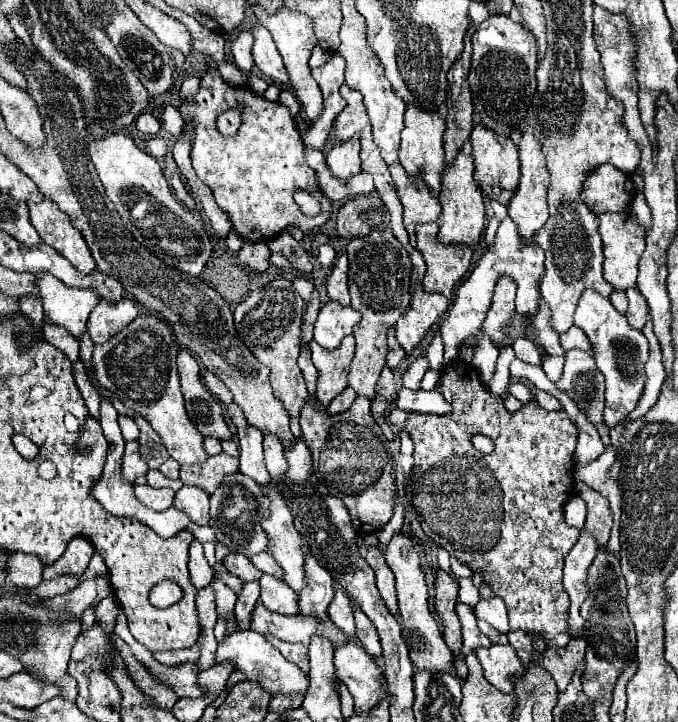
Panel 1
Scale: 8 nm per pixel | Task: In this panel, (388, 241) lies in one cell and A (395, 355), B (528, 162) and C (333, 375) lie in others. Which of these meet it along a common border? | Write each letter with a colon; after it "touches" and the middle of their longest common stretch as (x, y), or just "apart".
A: touches (387, 345)
B: apart
C: touches (351, 359)

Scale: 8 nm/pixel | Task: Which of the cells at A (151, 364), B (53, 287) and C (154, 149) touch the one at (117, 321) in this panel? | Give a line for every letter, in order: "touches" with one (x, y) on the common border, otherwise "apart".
A: touches (121, 329)
B: touches (91, 313)
C: apart

